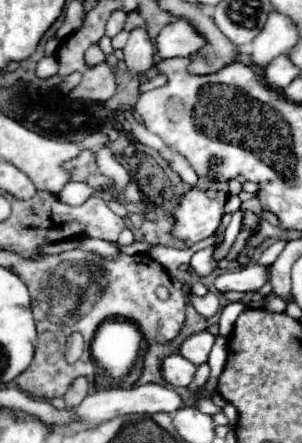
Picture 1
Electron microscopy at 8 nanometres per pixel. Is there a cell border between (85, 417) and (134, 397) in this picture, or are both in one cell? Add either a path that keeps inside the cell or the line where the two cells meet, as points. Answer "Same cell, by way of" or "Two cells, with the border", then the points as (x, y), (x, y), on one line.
Same cell, by way of (109, 408)

